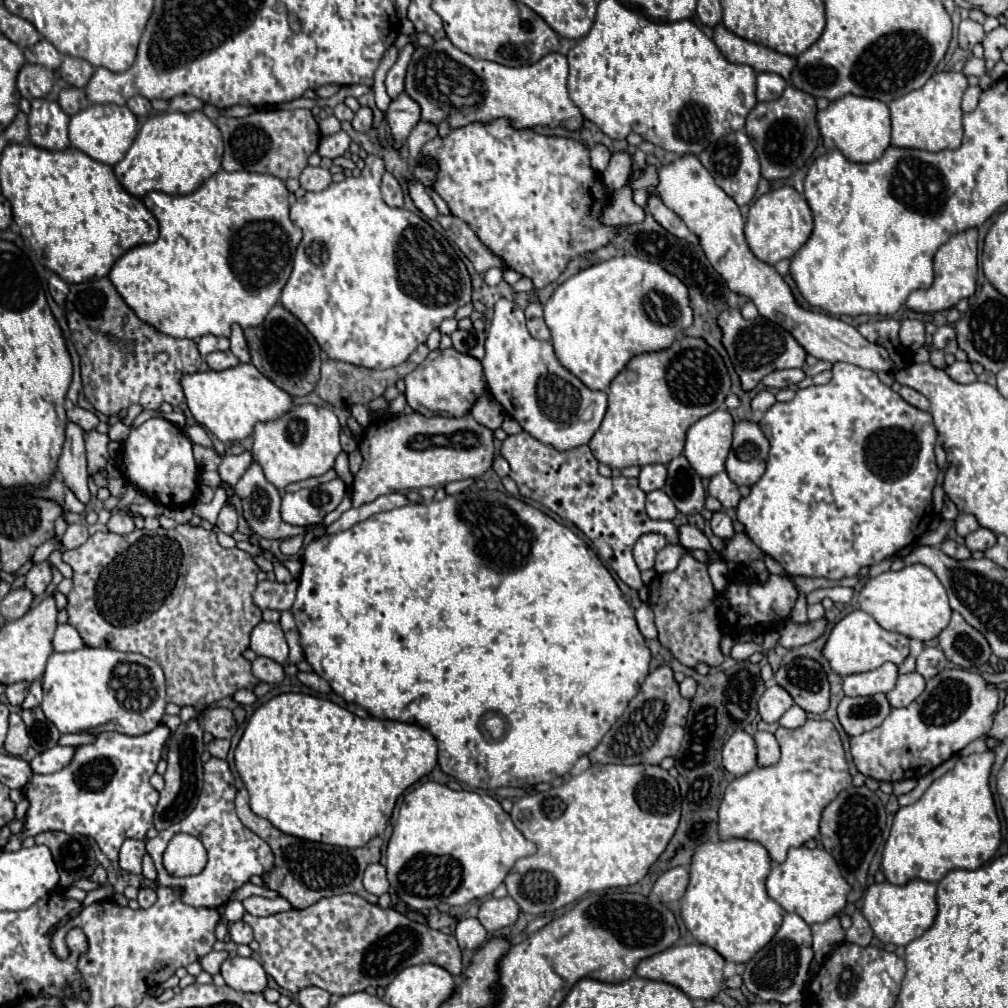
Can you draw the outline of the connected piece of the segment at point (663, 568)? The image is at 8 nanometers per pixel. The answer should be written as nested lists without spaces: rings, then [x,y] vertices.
[[[666,544],[660,552],[658,552],[658,556],[656,556],[656,566],[654,566],[654,570],[656,572],[672,572],[676,566],[678,566],[678,562],[680,562],[680,558],[686,554],[686,550],[684,550],[684,546],[680,546],[680,544]]]

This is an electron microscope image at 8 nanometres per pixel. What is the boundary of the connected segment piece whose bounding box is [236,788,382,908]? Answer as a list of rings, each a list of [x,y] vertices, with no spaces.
[[[246,788],[238,790],[236,812],[238,812],[238,818],[242,820],[242,824],[246,828],[250,828],[256,836],[266,840],[270,844],[274,856],[276,856],[274,870],[268,876],[262,876],[266,886],[276,890],[294,908],[308,908],[326,896],[338,896],[338,894],[346,894],[346,892],[358,894],[362,898],[366,898],[370,904],[374,904],[378,900],[374,894],[364,890],[362,874],[364,874],[364,868],[368,864],[374,864],[380,860],[382,838],[372,838],[366,846],[350,850],[350,848],[338,848],[338,846],[328,846],[328,844],[318,844],[318,842],[296,838],[296,836],[288,836],[288,834],[280,832],[278,828],[274,828],[268,820],[256,816],[250,810]]]

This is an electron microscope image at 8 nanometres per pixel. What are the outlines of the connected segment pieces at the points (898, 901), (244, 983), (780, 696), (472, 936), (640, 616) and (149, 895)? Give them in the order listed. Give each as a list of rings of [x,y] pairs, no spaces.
[[[912,880],[906,886],[894,886],[890,882],[872,884],[866,890],[862,914],[870,922],[874,936],[884,944],[906,946],[912,940],[920,938],[936,920],[938,904],[936,904],[936,884]]]
[[[228,958],[220,966],[220,974],[230,988],[240,992],[264,992],[266,988],[266,972],[254,958]]]
[[[772,682],[758,702],[758,710],[764,722],[778,722],[780,716],[794,706],[792,696],[776,682]]]
[[[462,918],[456,922],[456,940],[460,948],[478,950],[486,942],[486,930],[478,918]]]
[[[642,604],[636,610],[636,622],[638,622],[638,628],[646,640],[656,638],[658,632],[656,632],[656,624],[654,624],[654,614],[652,614],[652,608],[648,604]]]
[[[140,888],[138,890],[140,908],[150,908],[154,902],[156,902],[156,890],[154,888]]]

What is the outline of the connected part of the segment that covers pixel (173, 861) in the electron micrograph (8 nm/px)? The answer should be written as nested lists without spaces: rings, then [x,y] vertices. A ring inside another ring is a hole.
[[[176,834],[164,852],[164,868],[176,877],[196,875],[204,870],[206,848],[196,836]]]

